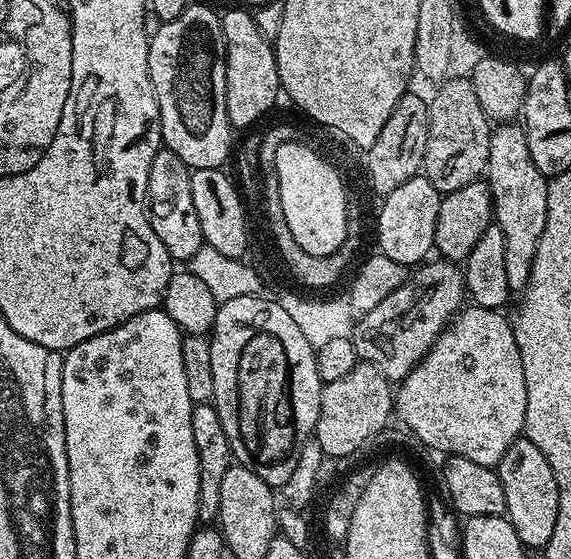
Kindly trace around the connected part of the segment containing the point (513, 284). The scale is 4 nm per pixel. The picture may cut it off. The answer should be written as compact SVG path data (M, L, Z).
M510 121L494 126L489 133L489 165L487 168L489 192L493 198L495 225L503 229L507 241L507 285L510 292L524 292L531 277L539 239L547 225L547 189L549 179L531 161L531 149L527 145L524 126Z

